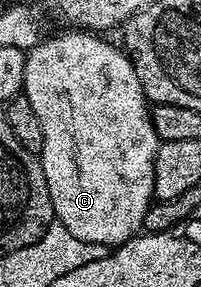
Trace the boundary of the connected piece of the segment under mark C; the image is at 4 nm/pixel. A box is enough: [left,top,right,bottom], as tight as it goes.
[23,28,160,248]

